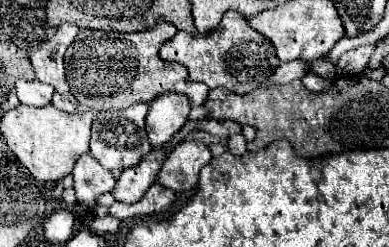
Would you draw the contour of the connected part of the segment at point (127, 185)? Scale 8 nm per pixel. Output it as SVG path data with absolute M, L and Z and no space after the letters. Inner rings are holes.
M164 146L160 150L152 150L148 156L142 158L142 162L134 168L128 168L120 174L116 180L116 186L112 188L112 196L116 202L134 204L138 198L144 196L144 192L150 188L150 184L156 180L156 174L168 154L170 146Z

